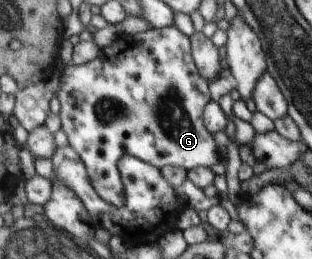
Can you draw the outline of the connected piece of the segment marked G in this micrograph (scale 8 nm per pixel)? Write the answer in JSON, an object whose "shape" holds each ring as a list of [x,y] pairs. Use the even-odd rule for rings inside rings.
{"shape":[[[176,26],[154,27],[137,34],[116,33],[112,44],[100,49],[100,53],[87,64],[66,65],[59,75],[59,82],[62,129],[68,136],[70,146],[85,163],[94,191],[110,205],[122,207],[126,204],[124,184],[118,170],[118,161],[125,155],[133,155],[158,169],[172,166],[187,172],[222,162],[217,143],[206,129],[202,117],[211,100],[209,82],[199,74],[192,57],[190,38]],[[81,92],[85,94],[83,102],[79,100]]]}

